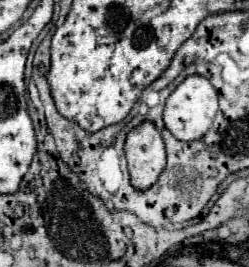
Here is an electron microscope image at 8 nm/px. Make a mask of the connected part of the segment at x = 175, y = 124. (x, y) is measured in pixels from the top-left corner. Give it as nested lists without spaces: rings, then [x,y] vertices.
[[[188,76],[166,100],[164,106],[164,126],[172,132],[174,138],[178,140],[200,140],[212,126],[214,116],[218,112],[218,98],[214,86],[204,78],[204,76]]]

